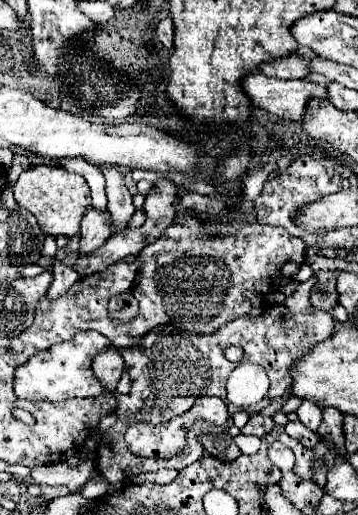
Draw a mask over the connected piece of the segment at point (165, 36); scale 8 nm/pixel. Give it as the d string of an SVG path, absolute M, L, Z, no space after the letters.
M166 17L158 27L156 27L156 33L158 33L158 39L160 43L170 49L172 47L172 41L174 41L174 25L172 25L172 19Z

